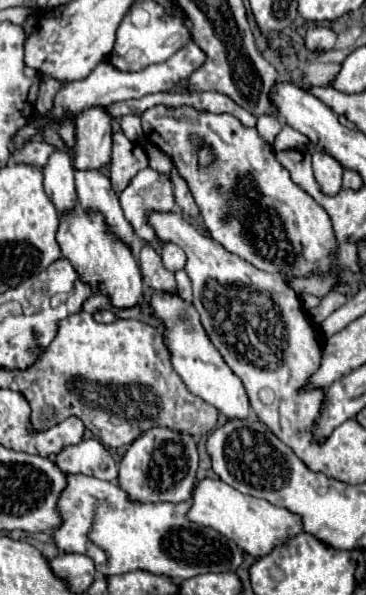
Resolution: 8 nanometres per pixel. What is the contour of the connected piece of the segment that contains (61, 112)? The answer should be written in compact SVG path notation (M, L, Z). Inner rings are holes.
M190 35L190 39L188 39L188 43L186 43L180 51L176 51L176 55L172 55L168 61L164 61L164 63L156 63L156 65L148 65L148 67L144 67L144 69L140 69L140 71L116 71L116 67L112 67L110 61L98 63L96 69L94 69L86 79L80 79L80 81L76 81L76 83L68 83L68 85L64 85L64 89L62 89L62 91L58 93L58 97L56 97L54 115L56 115L56 117L64 117L64 115L72 115L72 117L76 117L80 111L84 111L84 109L88 109L88 107L94 107L94 105L104 105L104 107L106 107L106 105L112 105L112 103L118 103L118 101L140 99L140 97L150 95L150 93L182 89L184 81L186 81L196 69L200 69L204 63L206 63L206 55L204 55L204 51L196 45L196 41L192 39L192 35Z

